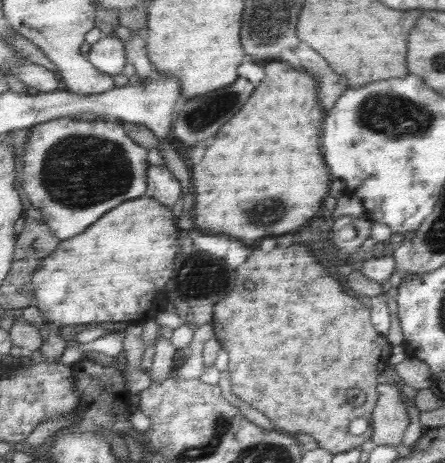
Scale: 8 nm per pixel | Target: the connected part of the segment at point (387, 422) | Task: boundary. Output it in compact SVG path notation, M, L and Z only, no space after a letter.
M381 384L380 400L372 412L371 426L375 428L373 438L376 445L397 447L403 440L403 433L409 426L407 404L401 400L399 390L390 384Z

